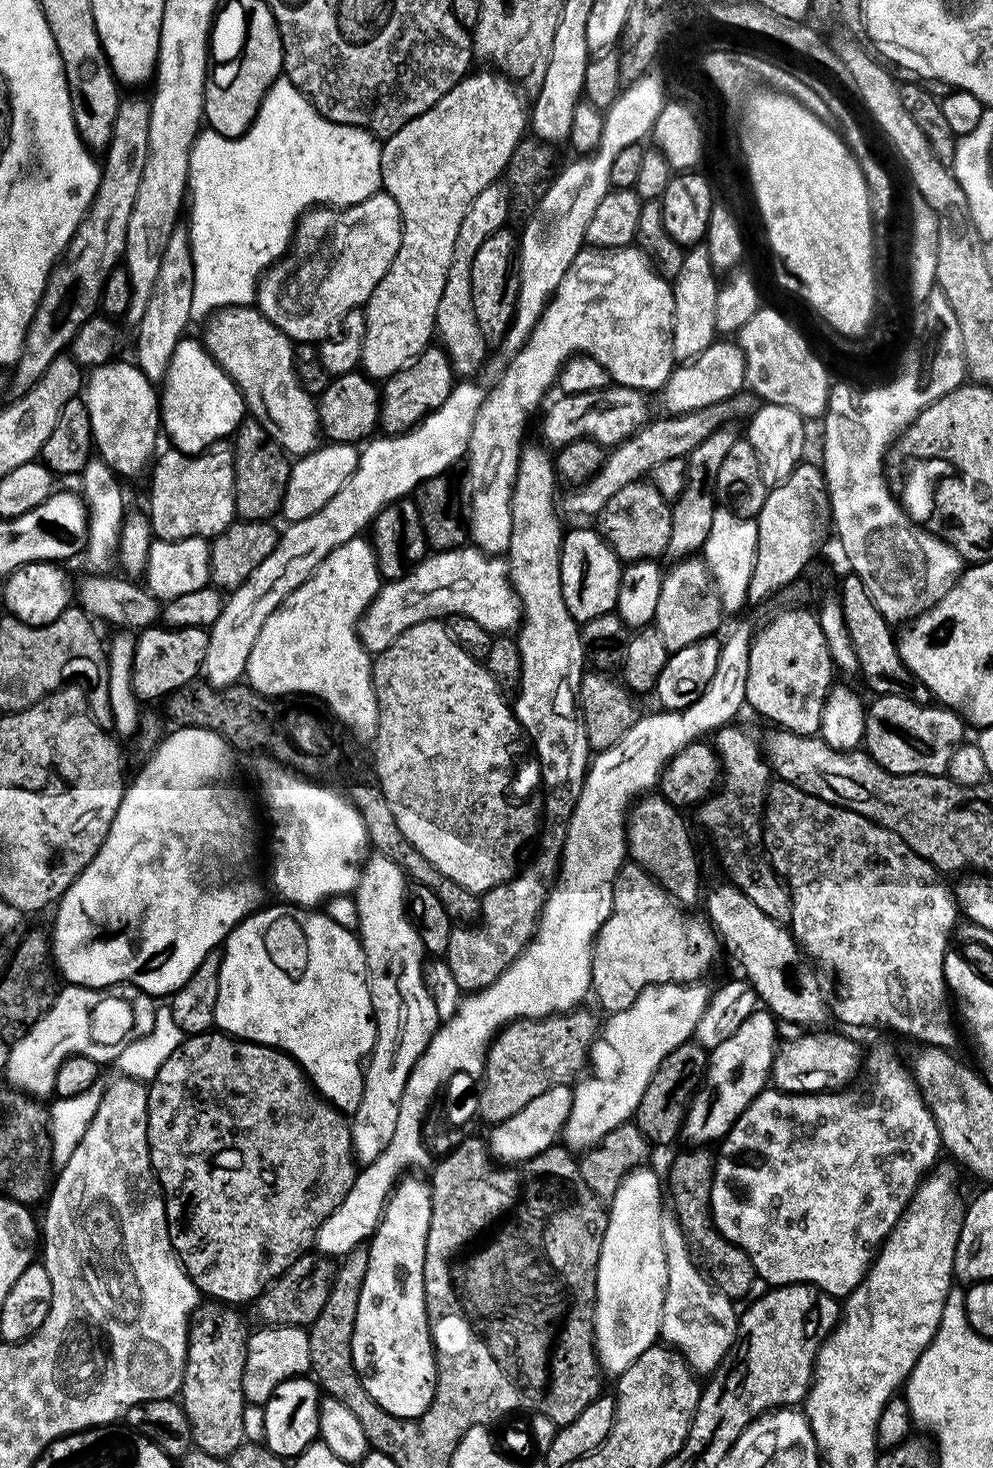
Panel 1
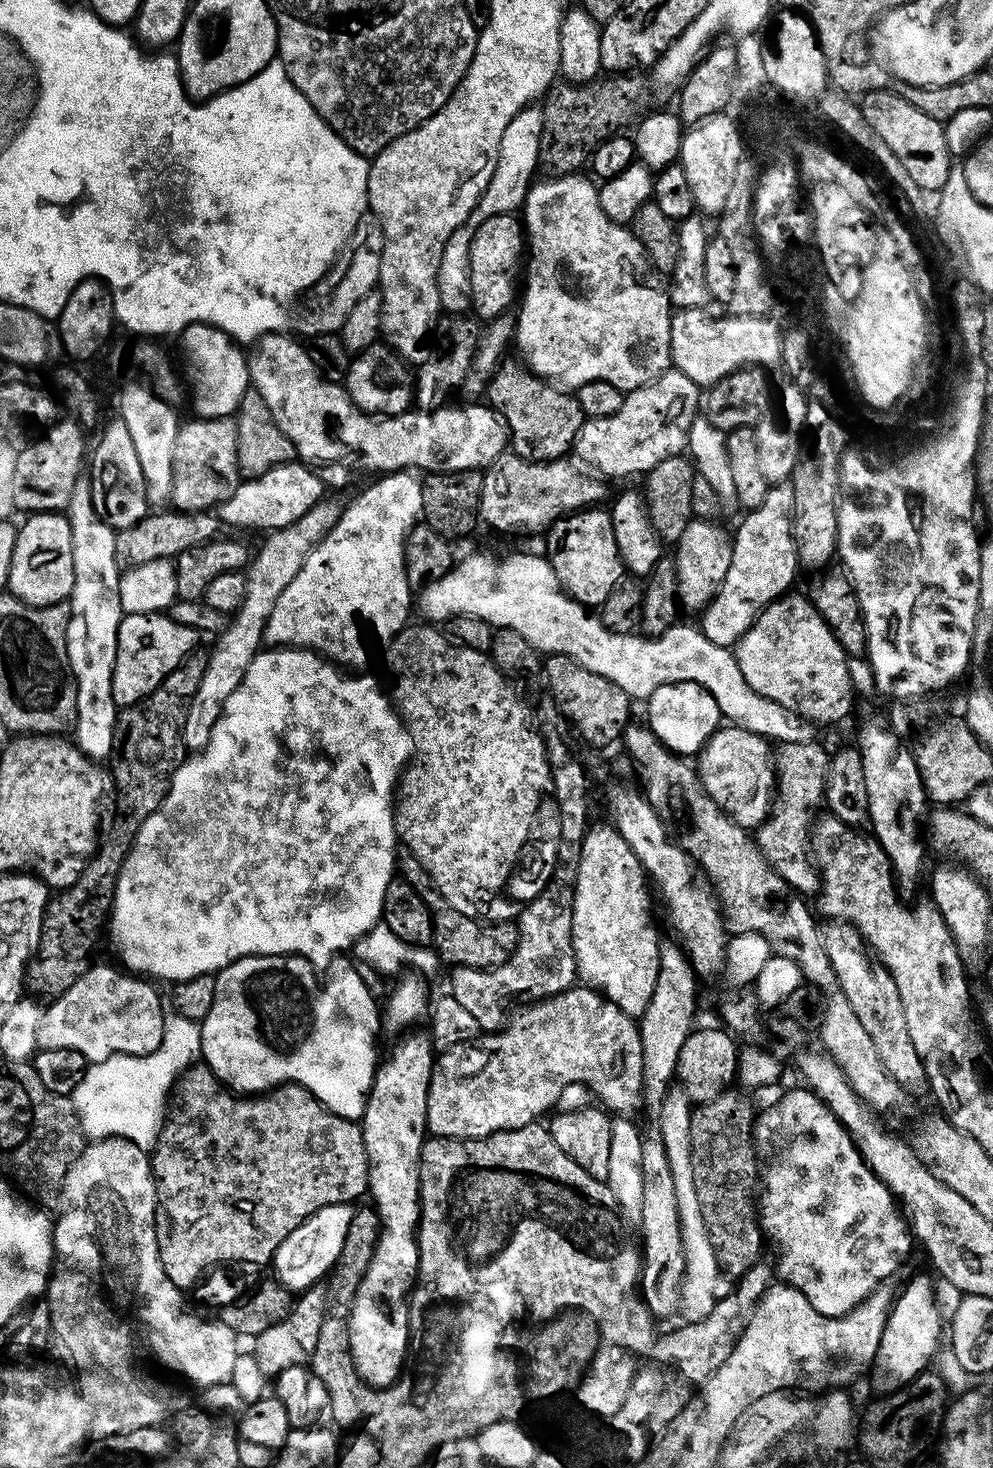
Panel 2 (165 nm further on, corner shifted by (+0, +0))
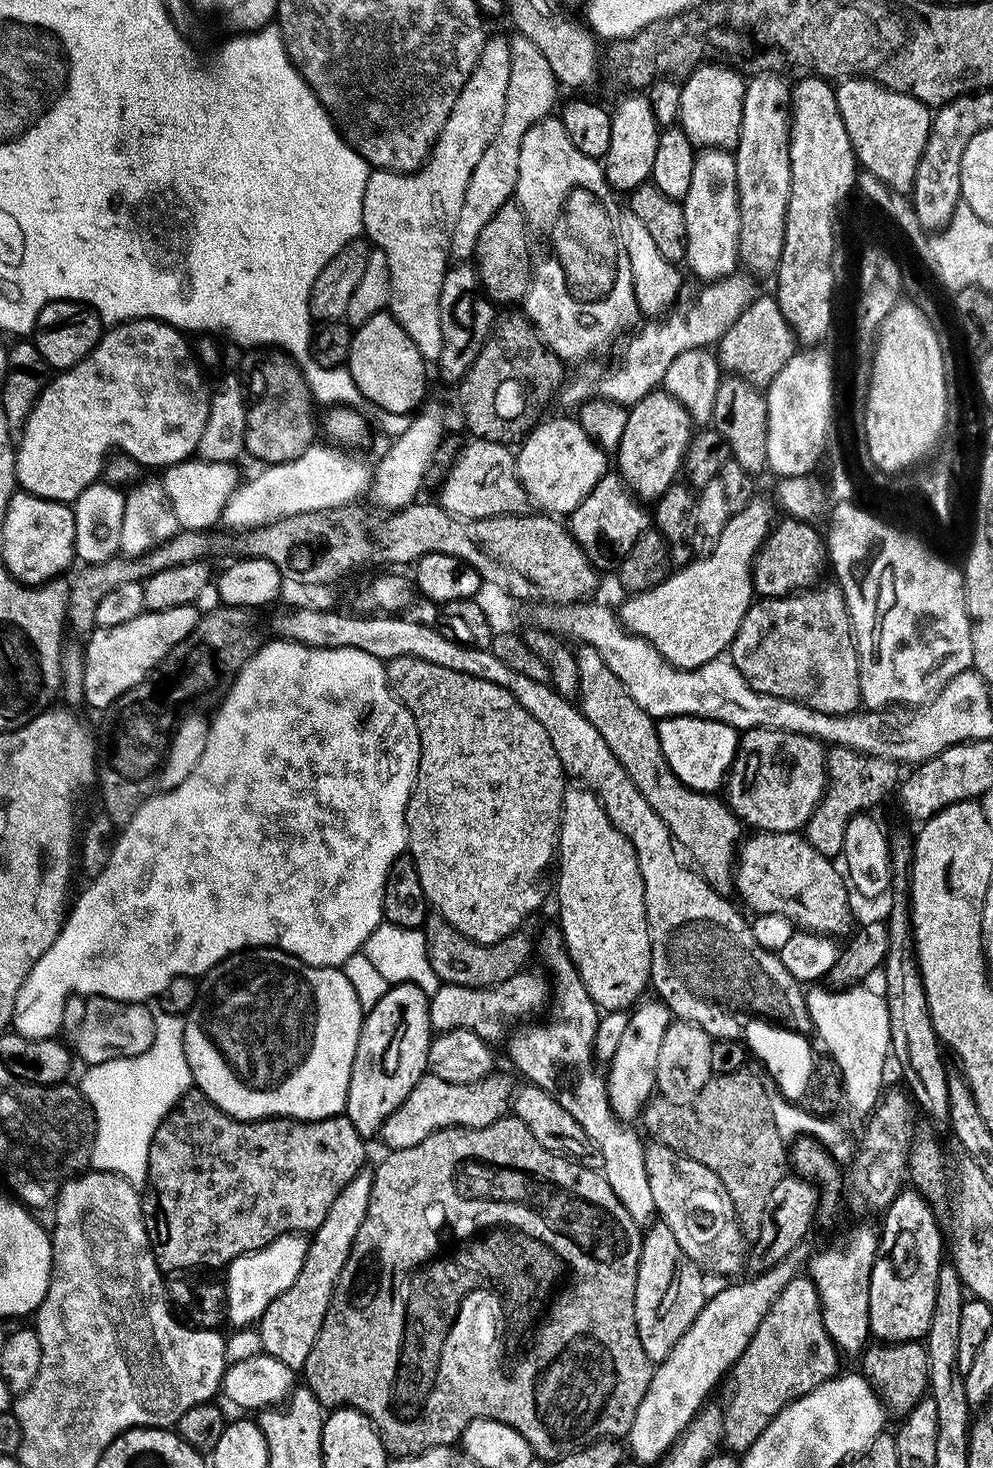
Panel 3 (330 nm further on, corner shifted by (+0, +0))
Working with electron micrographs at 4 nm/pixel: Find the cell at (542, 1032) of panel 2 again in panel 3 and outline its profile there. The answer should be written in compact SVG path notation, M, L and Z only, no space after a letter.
M657 1140L645 1145L644 1161L657 1217L664 1218L665 1229L672 1232L690 1262L702 1272L727 1278L744 1270L748 1242L744 1240L732 1200L719 1188L716 1172Z

